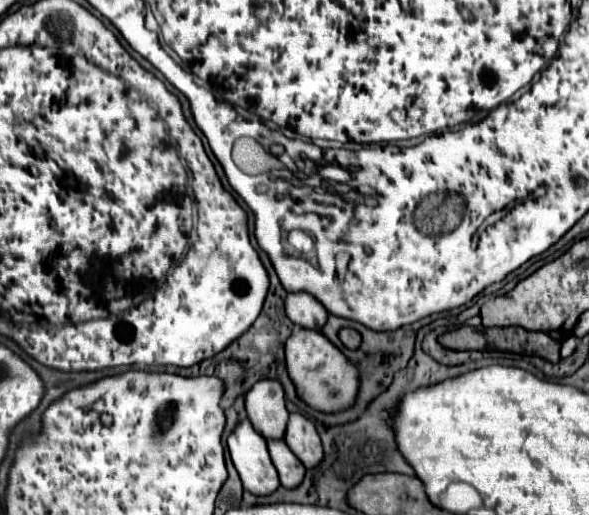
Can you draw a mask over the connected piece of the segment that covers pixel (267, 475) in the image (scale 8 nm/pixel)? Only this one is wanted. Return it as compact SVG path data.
M249 419L235 425L233 433L227 437L227 447L243 487L249 493L269 495L279 487L277 469L269 459L265 437L255 431Z

